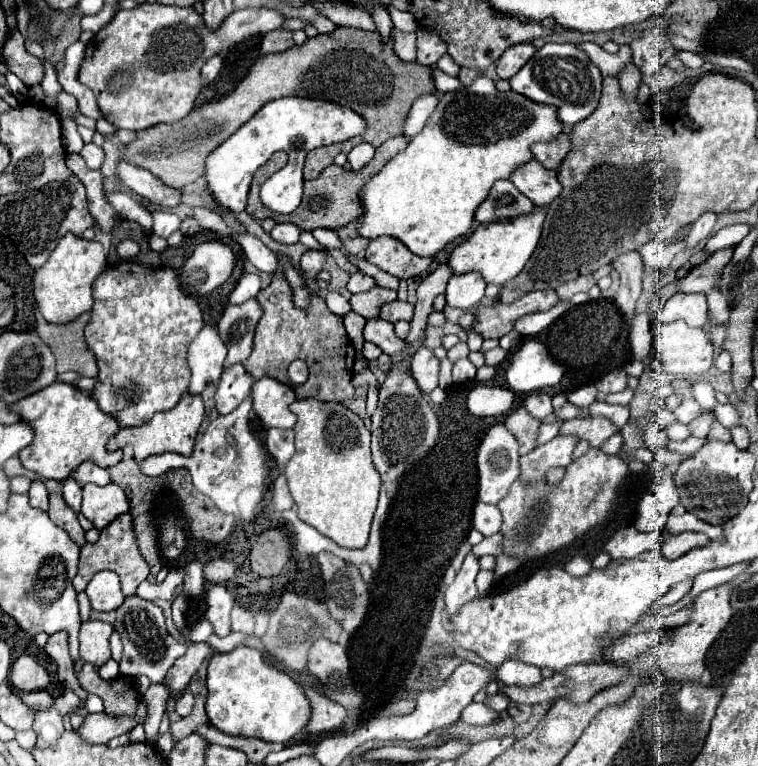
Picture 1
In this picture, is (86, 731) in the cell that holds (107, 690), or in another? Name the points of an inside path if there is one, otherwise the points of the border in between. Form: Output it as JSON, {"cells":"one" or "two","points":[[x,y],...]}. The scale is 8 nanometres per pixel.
{"cells":"two","points":[[104,712],[113,714],[114,716],[133,716],[136,713],[138,704],[140,704],[141,699]]}

